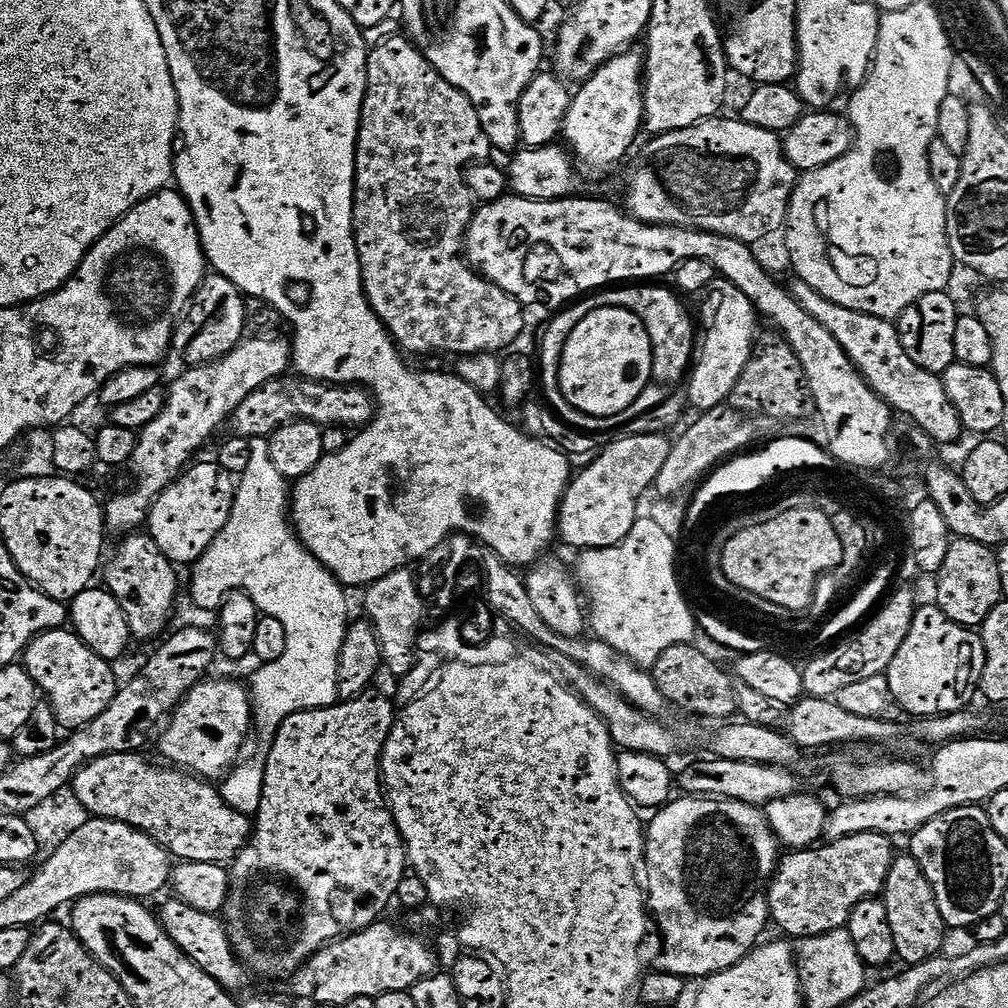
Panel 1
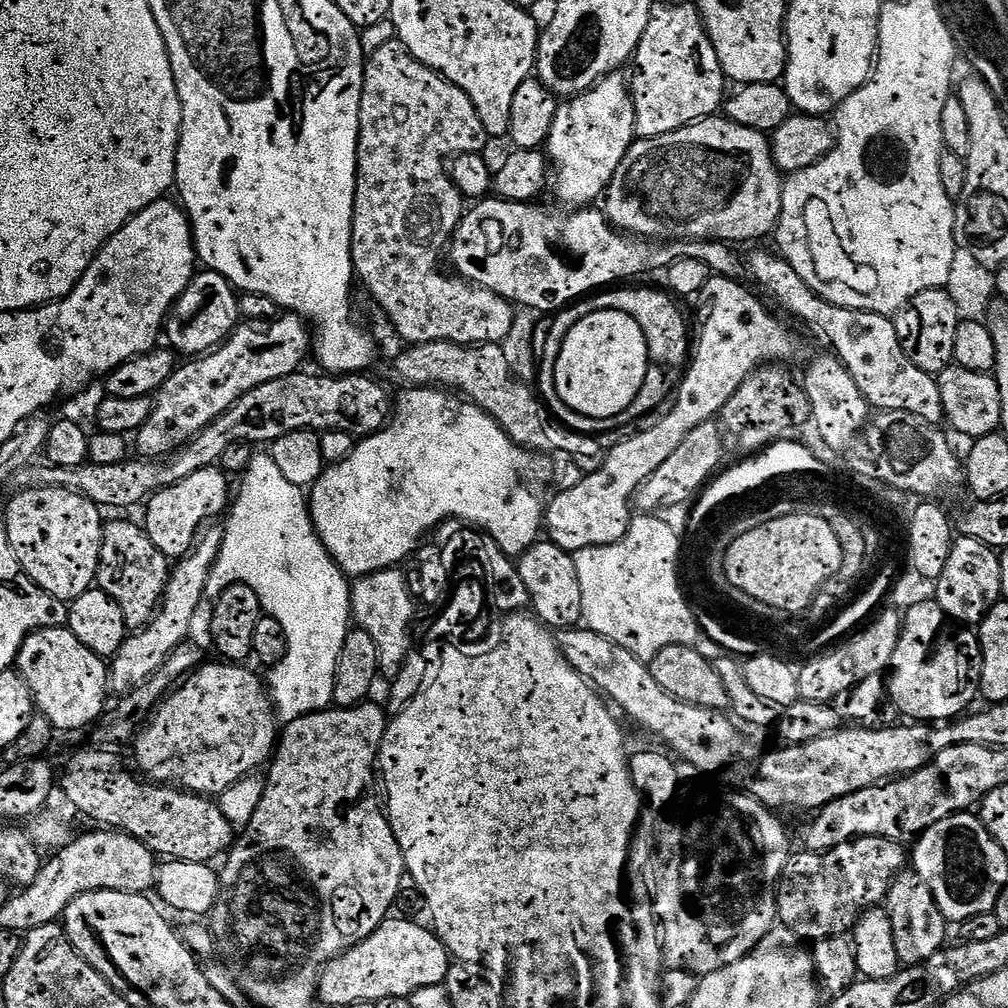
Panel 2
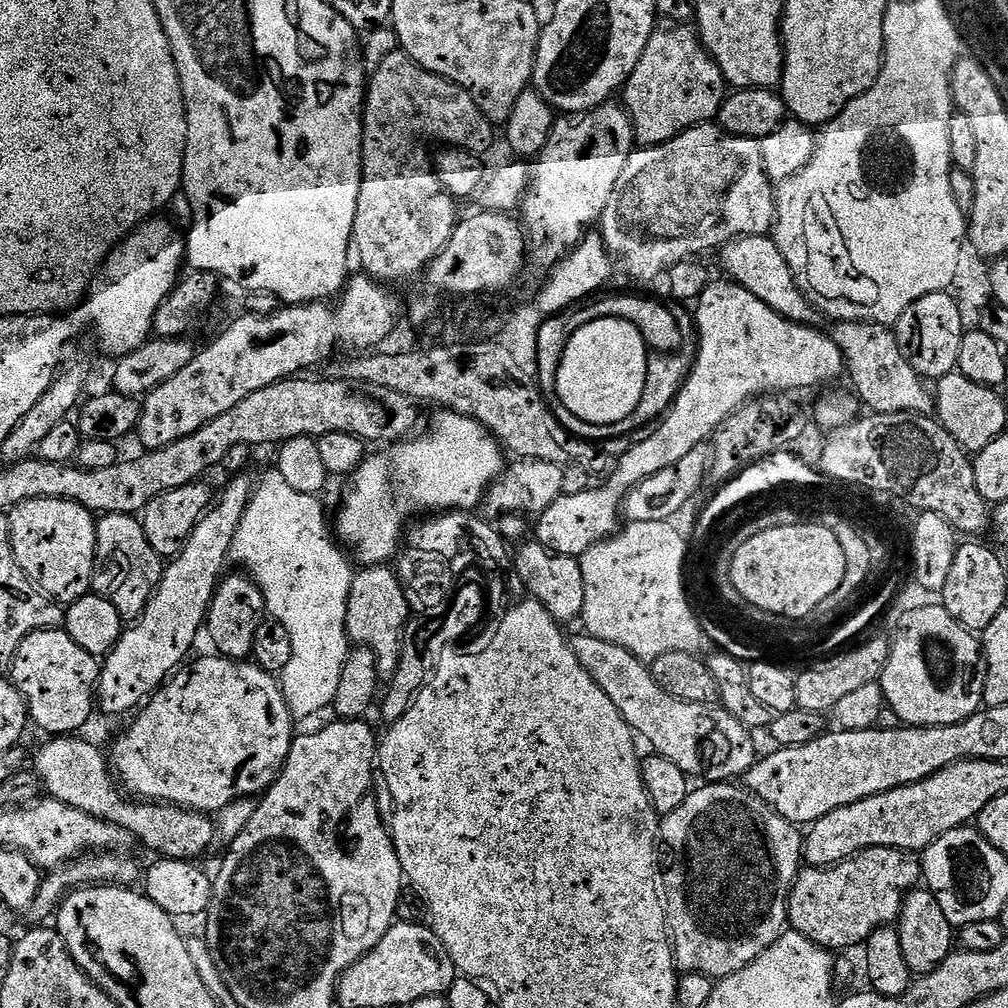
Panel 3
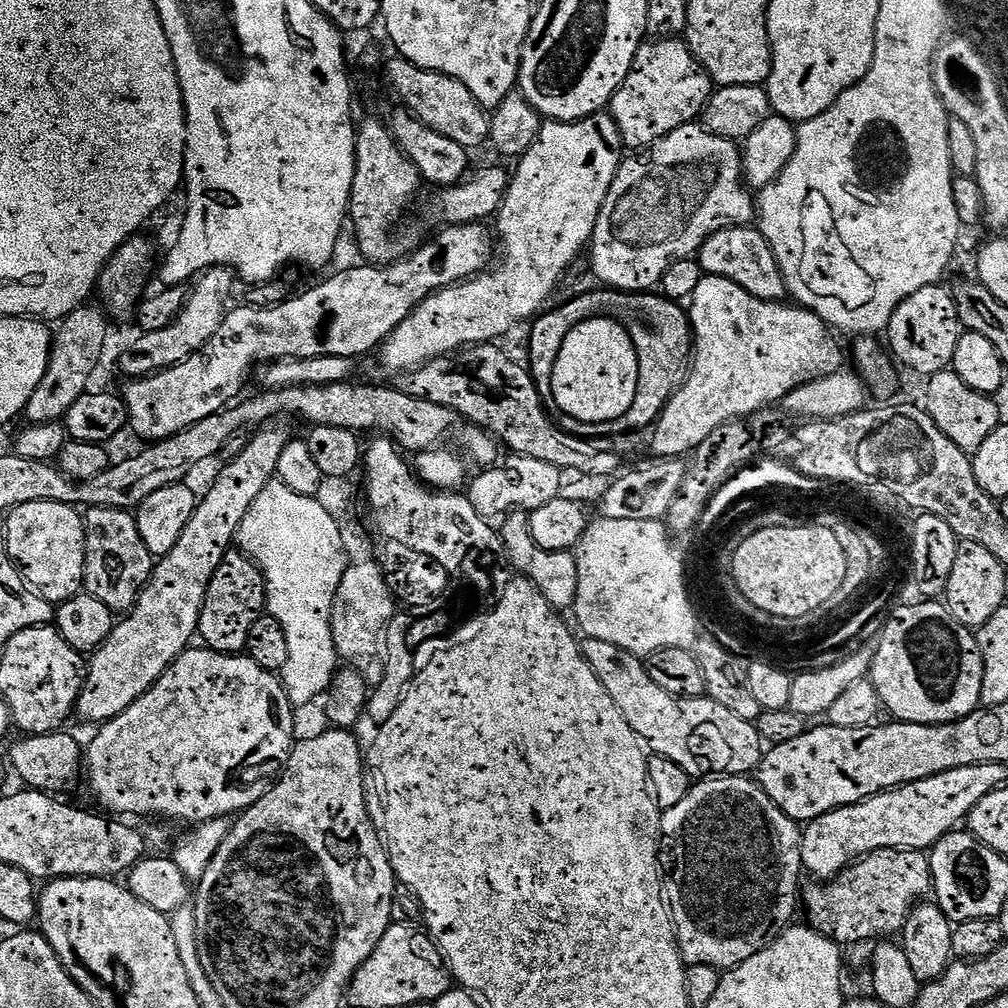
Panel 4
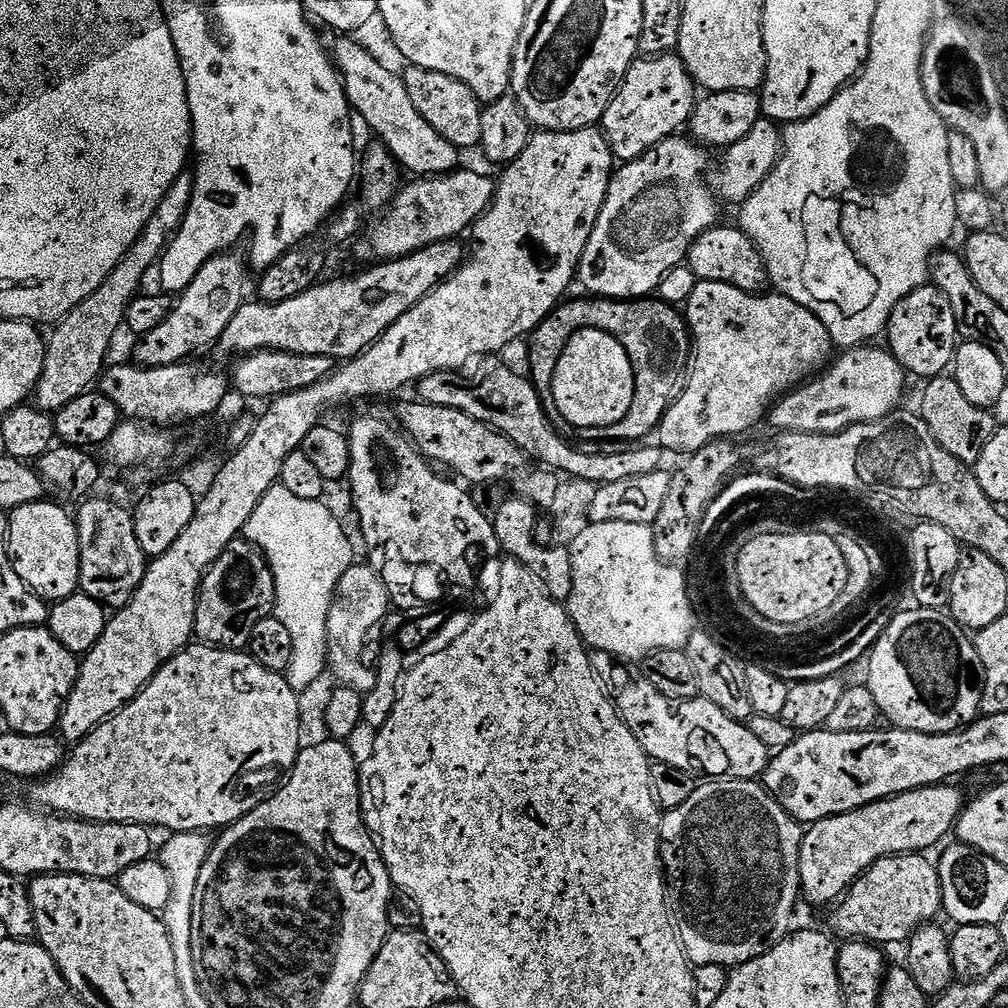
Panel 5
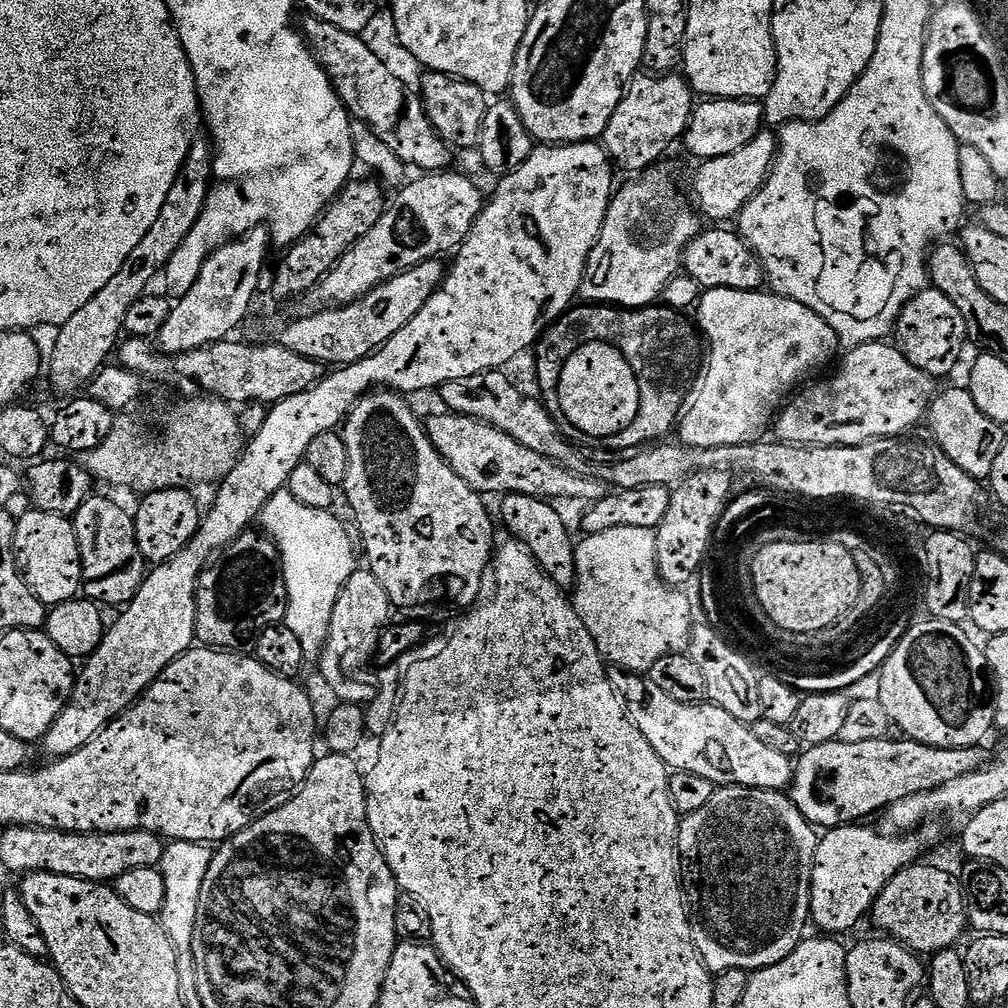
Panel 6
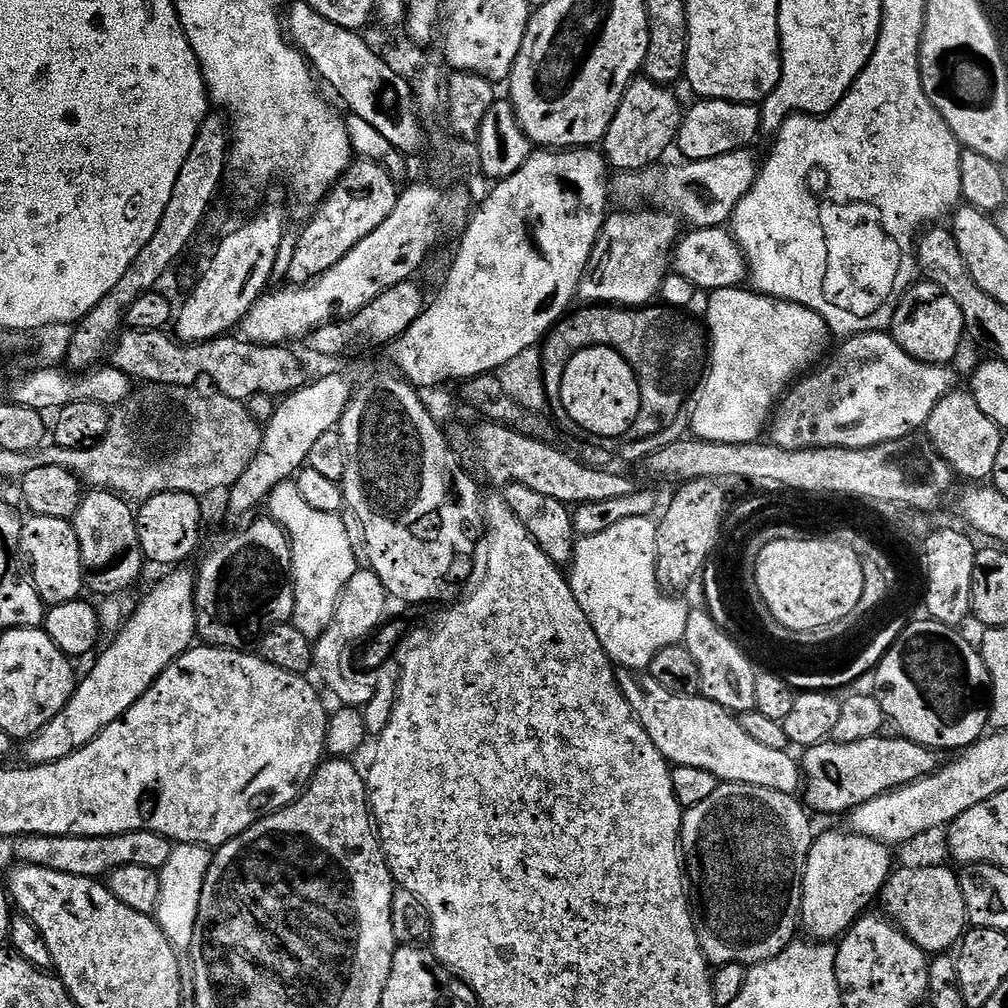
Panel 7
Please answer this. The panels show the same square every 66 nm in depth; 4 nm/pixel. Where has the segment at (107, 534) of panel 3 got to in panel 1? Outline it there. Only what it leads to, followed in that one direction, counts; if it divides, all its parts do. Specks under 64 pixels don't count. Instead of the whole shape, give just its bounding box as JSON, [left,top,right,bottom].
[102,534,177,641]

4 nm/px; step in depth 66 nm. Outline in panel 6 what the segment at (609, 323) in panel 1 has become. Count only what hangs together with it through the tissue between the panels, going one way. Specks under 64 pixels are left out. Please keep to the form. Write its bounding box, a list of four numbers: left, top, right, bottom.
[555,339,640,436]

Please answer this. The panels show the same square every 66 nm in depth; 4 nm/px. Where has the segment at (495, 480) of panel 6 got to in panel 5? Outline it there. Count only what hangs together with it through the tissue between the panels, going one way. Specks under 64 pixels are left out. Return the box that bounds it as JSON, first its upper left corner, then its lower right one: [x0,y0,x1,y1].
[396,398,526,484]

